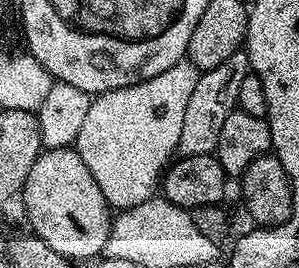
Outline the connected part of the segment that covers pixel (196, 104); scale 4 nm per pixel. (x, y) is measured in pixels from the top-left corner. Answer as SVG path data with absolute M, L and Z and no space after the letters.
M241 48L236 54L229 56L225 64L217 64L217 68L200 73L197 88L193 88L193 96L189 96L189 105L185 107L178 149L180 155L205 156L215 153L217 140L221 140L221 128L231 111L236 109L241 80L245 80L248 72L247 51Z

